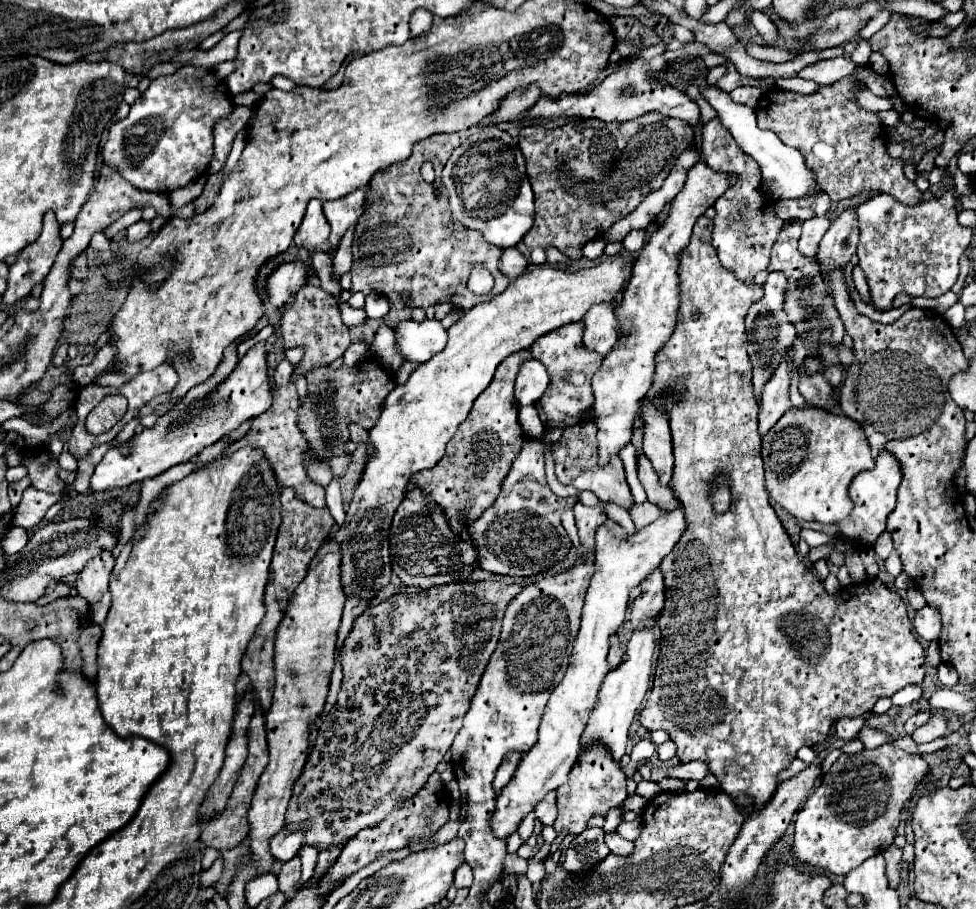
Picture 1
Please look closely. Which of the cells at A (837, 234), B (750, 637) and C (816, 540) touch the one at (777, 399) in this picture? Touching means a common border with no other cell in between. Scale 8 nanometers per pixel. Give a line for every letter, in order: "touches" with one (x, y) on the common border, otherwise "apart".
A: apart
B: touches (758, 415)
C: apart

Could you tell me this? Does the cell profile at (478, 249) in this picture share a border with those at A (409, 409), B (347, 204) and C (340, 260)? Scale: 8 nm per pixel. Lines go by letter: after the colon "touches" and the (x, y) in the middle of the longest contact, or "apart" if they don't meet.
A: touches (502, 291)
B: touches (364, 207)
C: touches (350, 248)

